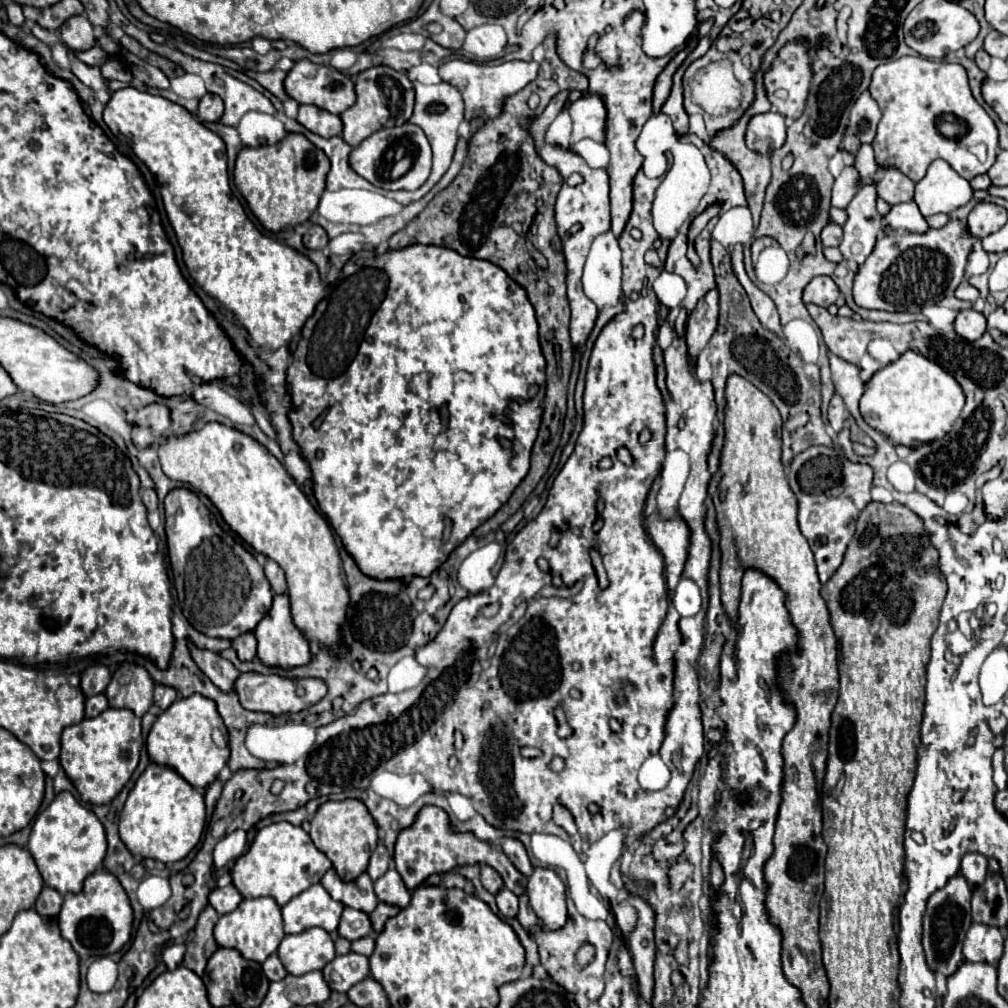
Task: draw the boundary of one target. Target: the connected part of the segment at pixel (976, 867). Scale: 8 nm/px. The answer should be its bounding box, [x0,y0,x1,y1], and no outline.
[959,853,987,887]

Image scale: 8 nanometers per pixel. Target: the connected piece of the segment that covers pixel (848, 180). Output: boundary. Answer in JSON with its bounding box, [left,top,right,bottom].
[831,167,857,209]

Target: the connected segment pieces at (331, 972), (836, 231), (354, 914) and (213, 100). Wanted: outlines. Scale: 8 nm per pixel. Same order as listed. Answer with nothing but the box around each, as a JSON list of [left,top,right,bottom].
[[323,953,369,993],[821,223,843,247],[339,907,371,941],[197,93,225,123]]

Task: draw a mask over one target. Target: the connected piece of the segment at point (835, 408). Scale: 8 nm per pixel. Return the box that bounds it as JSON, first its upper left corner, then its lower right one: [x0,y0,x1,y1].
[829,395,845,433]

